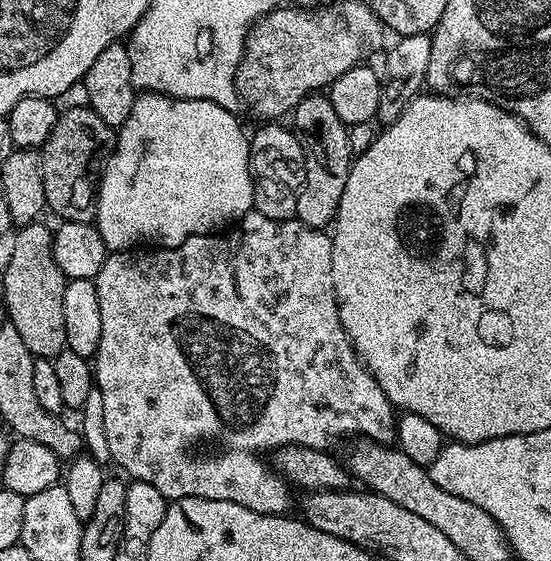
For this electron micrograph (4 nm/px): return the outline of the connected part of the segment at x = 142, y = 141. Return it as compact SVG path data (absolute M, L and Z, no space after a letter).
M162 92L137 95L130 118L116 132L116 148L100 175L94 223L108 249L122 252L137 246L177 248L186 238L215 233L253 211L250 136L236 118L236 112L209 100L179 100Z

